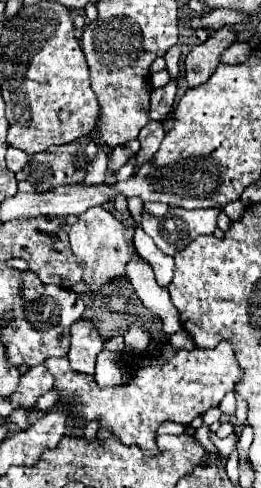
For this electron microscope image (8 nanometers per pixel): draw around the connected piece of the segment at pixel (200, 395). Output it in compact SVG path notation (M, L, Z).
M221 341L215 349L193 349L193 351L177 351L177 353L173 353L173 351L169 349L169 345L165 345L161 353L153 353L153 355L137 355L137 357L135 357L135 361L129 361L127 385L123 385L123 387L103 387L103 389L99 389L99 385L93 381L93 375L81 375L81 373L71 371L71 367L69 367L69 359L67 359L67 357L53 357L53 359L47 359L47 361L45 361L45 365L47 365L47 369L53 373L53 377L55 377L55 389L61 393L61 401L65 401L65 399L67 399L67 403L71 403L71 405L75 405L75 407L77 407L77 415L75 415L75 419L73 419L73 431L79 431L79 427L81 427L81 425L85 425L85 423L89 423L89 421L93 421L93 419L97 419L97 417L99 417L99 419L101 419L101 427L111 427L111 429L113 429L113 435L115 435L115 437L119 437L119 439L121 439L121 443L125 443L125 445L137 445L137 447L141 447L141 449L143 449L143 453L145 453L145 455L153 455L153 457L159 453L159 451L157 451L157 445L155 445L155 437L157 437L157 427L159 427L163 421L173 421L173 423L191 423L195 417L201 417L207 409L217 407L217 405L219 405L219 401L225 397L225 393L233 391L233 389L235 389L235 383L243 377L243 371L237 367L237 359L235 359L233 345L231 345L231 343L225 343L225 341Z

